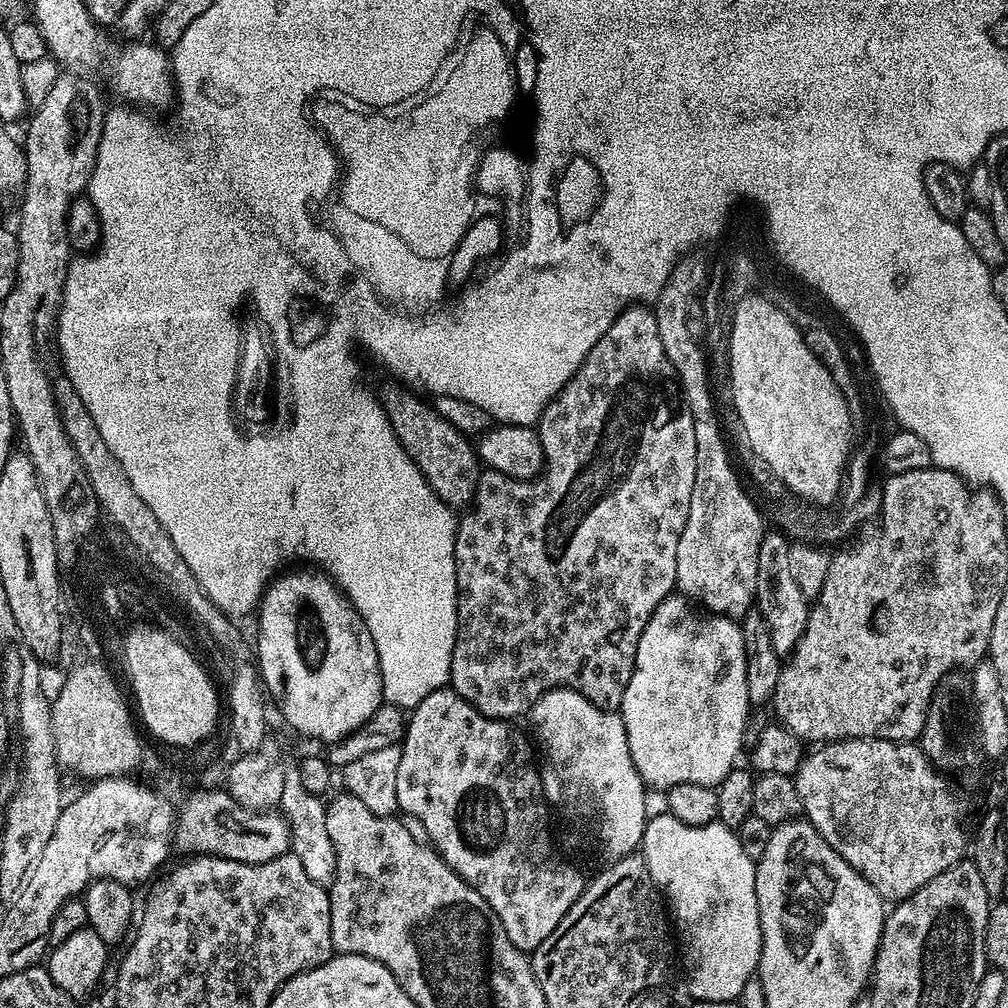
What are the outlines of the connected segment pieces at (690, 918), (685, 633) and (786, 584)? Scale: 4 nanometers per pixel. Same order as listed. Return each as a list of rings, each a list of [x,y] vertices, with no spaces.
[[[671,814],[653,816],[645,823],[644,839],[642,841],[642,855],[646,866],[650,870],[650,878],[662,893],[667,907],[670,909],[674,928],[680,931],[678,936],[678,948],[684,951],[684,968],[688,971],[688,992],[693,1001],[705,1000],[706,1002],[726,1002],[736,1000],[740,991],[748,979],[757,975],[760,967],[760,947],[762,946],[762,930],[760,929],[760,911],[758,910],[758,898],[756,897],[756,865],[752,859],[742,850],[742,842],[738,842],[735,831],[725,824],[713,822],[706,826],[686,826],[686,822],[678,822]]]
[[[679,594],[667,596],[654,610],[642,638],[638,642],[636,651],[636,669],[632,672],[630,682],[626,686],[626,694],[618,709],[624,718],[624,729],[628,739],[628,749],[632,755],[632,764],[640,773],[641,781],[653,789],[667,790],[678,786],[682,782],[694,782],[695,784],[717,785],[726,778],[726,774],[732,771],[737,763],[736,755],[740,752],[740,743],[744,740],[744,727],[748,724],[748,695],[746,694],[746,654],[744,653],[744,643],[742,642],[742,630],[737,621],[729,620],[727,616],[715,614],[700,614],[695,616],[688,612],[689,601]]]
[[[765,531],[758,550],[758,578],[754,608],[762,614],[770,630],[770,642],[774,642],[774,650],[784,658],[796,647],[801,634],[806,630],[810,602],[802,594],[802,590],[798,590],[798,581],[790,570],[789,537],[783,531],[775,531]]]

